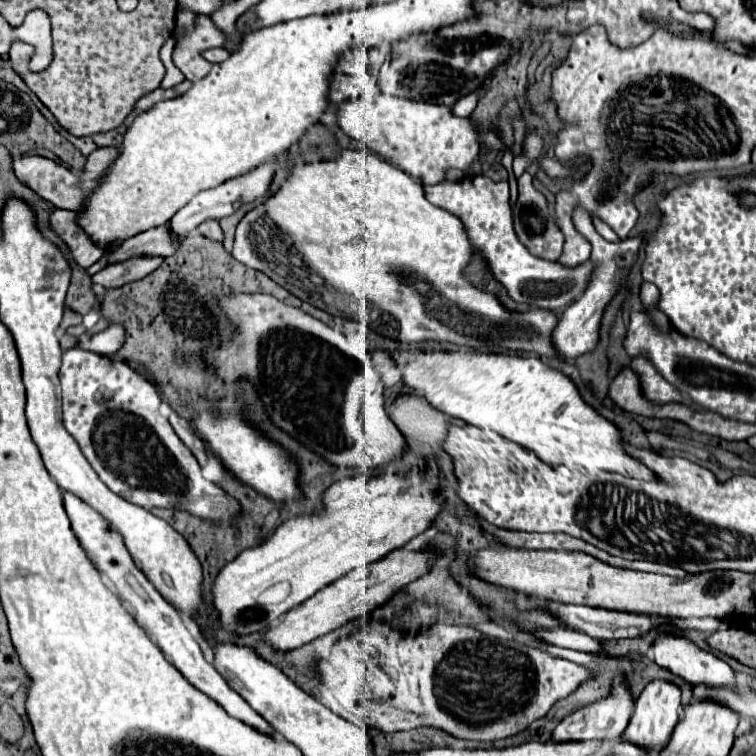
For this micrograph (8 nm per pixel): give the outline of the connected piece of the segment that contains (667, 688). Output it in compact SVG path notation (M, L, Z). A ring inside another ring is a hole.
M655 680L651 684L647 684L647 688L641 692L637 704L635 704L635 712L629 720L629 726L623 732L623 738L627 742L633 742L635 746L645 746L645 750L649 750L649 754L653 752L661 752L661 748L667 746L669 742L669 734L673 734L673 726L679 720L679 708L681 708L681 690L675 684L669 684L665 680Z

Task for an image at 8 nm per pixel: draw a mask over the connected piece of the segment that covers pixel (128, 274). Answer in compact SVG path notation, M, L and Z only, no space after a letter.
M131 258L129 262L113 264L101 272L97 272L91 278L91 284L101 286L105 290L121 288L129 282L137 282L137 280L149 276L153 270L157 270L161 266L161 262L163 262L163 258Z

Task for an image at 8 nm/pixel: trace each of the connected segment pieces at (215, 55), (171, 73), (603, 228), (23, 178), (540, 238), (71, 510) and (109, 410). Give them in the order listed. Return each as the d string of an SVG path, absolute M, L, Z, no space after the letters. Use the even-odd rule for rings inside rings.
M211 48L211 50L203 52L203 58L211 64L219 64L219 62L225 62L229 58L229 52L225 48Z
M171 64L169 68L167 68L167 76L163 78L163 88L173 88L173 86L177 86L179 82L183 82L185 80L185 76L181 74L181 70L175 66L175 64Z
M593 216L591 218L593 220L593 226L595 226L595 230L605 238L605 240L609 240L609 242L619 242L619 236L601 220L601 218L597 218L597 216Z
M98 148L89 154L87 162L85 162L85 168L81 174L73 174L69 172L69 168L53 162L53 160L47 160L47 158L41 158L41 156L23 156L23 158L13 158L13 172L17 176L17 180L25 186L29 186L33 192L37 192L43 200L51 202L55 208L65 208L65 210L77 210L83 202L83 196L85 192L91 190L91 186L95 188L95 184L99 184L99 178L101 178L101 172L105 172L113 160L117 158L117 148Z
M529 172L519 176L519 198L517 198L513 212L515 212L513 214L513 226L515 226L515 234L517 234L519 242L537 258L557 260L561 256L561 250L563 250L563 234L555 224L555 216L551 216L547 210L545 196L535 190Z
M65 492L63 494L63 502L65 502L65 510L67 516L71 520L71 528L75 532L75 536L79 538L81 546L85 548L85 552L93 558L93 562L97 564L99 572L105 576L105 580L109 582L109 586L125 600L129 602L129 606L135 610L137 622L141 626L145 626L145 630L151 634L151 638L157 642L157 646L165 652L165 656L169 658L169 662L203 694L207 694L209 698L213 698L215 702L221 702L221 708L229 710L229 714L249 726L253 726L255 730L259 730L261 734L269 734L275 736L275 730L269 726L269 722L265 722L233 688L229 688L229 684L225 682L225 678L203 658L201 648L197 644L197 640L189 634L189 630L185 628L179 612L167 602L163 600L163 596L155 590L155 586L145 578L145 574L141 570L135 568L129 552L125 550L125 544L121 542L121 534L117 534L109 522L105 522L103 514L97 514L97 510L93 510L89 504L85 504L81 498Z
M81 348L63 352L59 370L63 388L63 426L109 490L141 508L183 508L215 524L233 522L241 512L237 500L203 478L201 468L161 414L161 396L127 364Z

